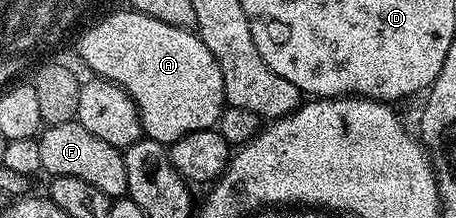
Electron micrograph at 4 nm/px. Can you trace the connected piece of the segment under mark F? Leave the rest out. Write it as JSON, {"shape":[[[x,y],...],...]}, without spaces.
{"shape":[[[76,120],[68,124],[46,126],[39,133],[40,164],[42,170],[50,176],[76,176],[87,184],[100,188],[111,198],[121,198],[128,188],[128,168],[124,168],[124,153],[119,147],[92,136],[84,124]]]}

